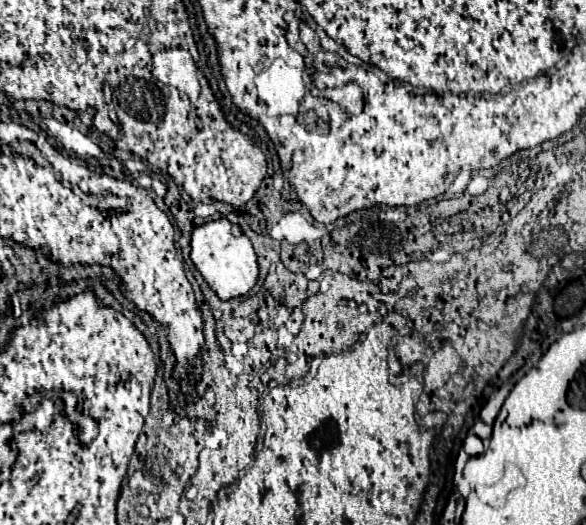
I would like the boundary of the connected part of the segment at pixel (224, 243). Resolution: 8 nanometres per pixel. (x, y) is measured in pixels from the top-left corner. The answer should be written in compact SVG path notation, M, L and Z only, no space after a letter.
M226 218L206 222L204 226L192 232L192 252L190 258L196 264L198 272L204 276L208 286L218 294L220 300L230 300L238 296L248 296L258 280L258 262L250 238L230 224Z

